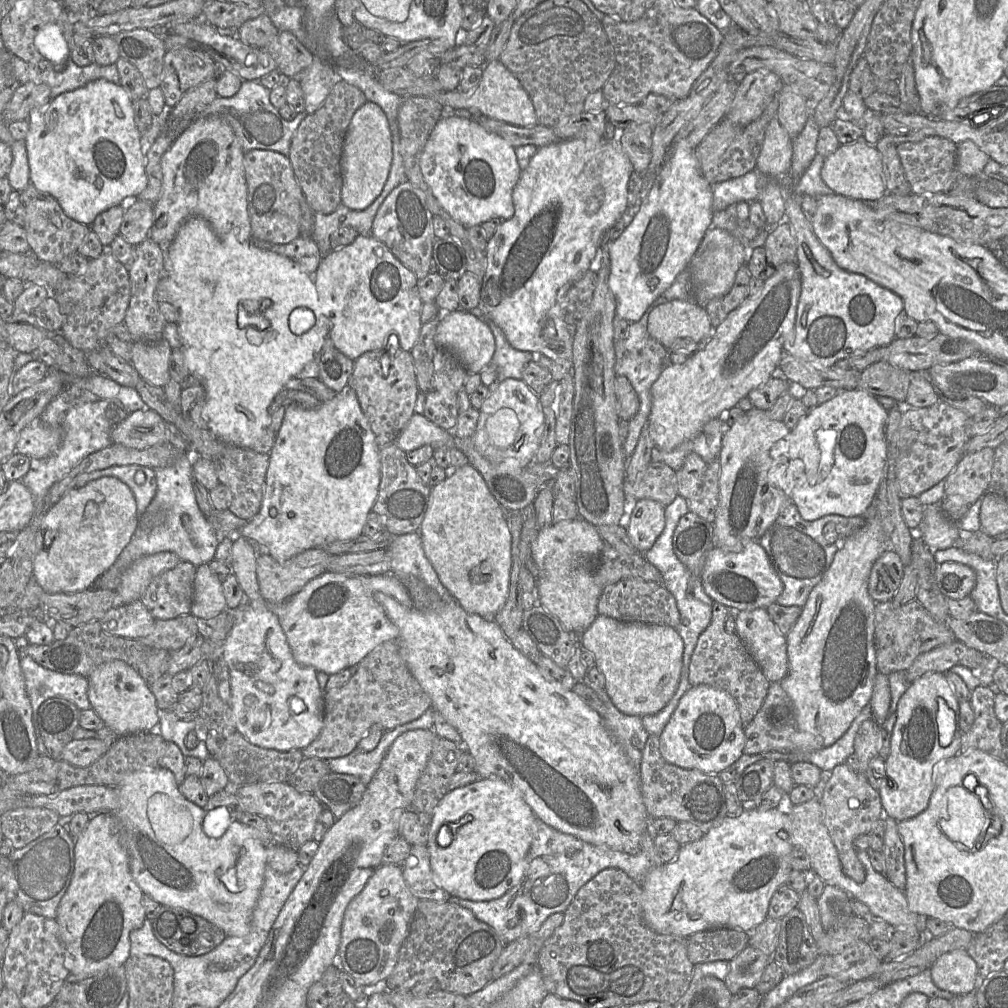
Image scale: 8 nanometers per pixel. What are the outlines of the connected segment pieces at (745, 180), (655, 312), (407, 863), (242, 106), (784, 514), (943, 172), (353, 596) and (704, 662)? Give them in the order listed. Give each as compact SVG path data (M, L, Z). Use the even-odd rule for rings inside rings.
M755 169L736 178L718 182L712 185L712 209L719 211L740 201L752 202L758 200L762 189L764 176Z
M671 300L654 307L648 316L647 329L649 335L659 341L668 350L676 339L691 338L703 343L713 333L709 316L703 306L694 300Z
M412 845L409 856L402 864L395 864L402 870L410 892L419 900L447 901L450 895L433 881L430 856L426 846Z
M244 80L234 96L217 97L205 107L200 117L219 116L225 119L233 128L245 153L254 149L272 150L288 157L292 137L307 114L301 112L297 113L292 120L283 119L279 110L270 102L270 90L259 80Z
M789 501L780 511L774 523L758 539L759 544L765 549L774 570L783 583L783 591L777 598L776 603L783 606L803 607L807 602L811 590L821 581L824 574L829 569L836 552L840 548L842 539L854 535L863 528L864 525L864 516L846 517L829 514L814 521L807 521L801 517L797 506L792 501ZM827 523L835 524L836 530L840 536L840 542L829 544L825 541L823 537L823 528Z
M939 136L897 145L898 156L910 184L911 193L925 195L948 192L951 189L952 174L956 170L957 149L958 146L955 143Z
M325 572L311 579L290 599L279 604L268 604L268 607L278 617L295 661L302 666L313 667L316 671L331 675L359 664L380 644L386 641L398 641L399 629L388 618L383 607L374 599L376 592L394 598L405 607L414 606L407 587L393 573L347 576Z
M713 602L710 624L701 633L691 656L689 683L691 686L710 685L728 692L736 701L743 727L750 723L767 694L769 680L758 667L746 645L736 633L725 630L729 608Z

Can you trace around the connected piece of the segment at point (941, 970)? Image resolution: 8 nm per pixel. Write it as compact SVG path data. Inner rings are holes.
M963 948L943 953L930 970L934 984L954 995L974 991L979 983L977 964Z

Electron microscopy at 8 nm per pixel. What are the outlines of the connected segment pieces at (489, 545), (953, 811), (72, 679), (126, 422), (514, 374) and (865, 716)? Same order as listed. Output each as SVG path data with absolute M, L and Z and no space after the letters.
M467 464L452 468L444 481L430 489L428 508L417 532L422 539L425 555L441 583L461 607L468 613L494 618L505 605L509 593L512 536L504 509L491 495L484 478L475 467Z
M954 786L946 792L949 818L939 825L952 841L964 843L971 851L977 849L980 837L986 836L985 815L989 812L975 793L964 786Z
M20 655L20 667L32 706L38 752L40 756L48 756L49 752L38 728L38 710L41 704L49 698L60 697L74 703L80 710L92 708L88 698L88 679L79 674L66 674L45 668L28 655Z
M145 408L131 413L111 433L113 444L143 450L167 441L165 420L154 410Z
M488 318L483 319L491 328L495 338L495 352L490 364L494 365L497 370L497 382L508 378L522 379L522 371L526 364L533 360L533 354L515 349L499 326Z
M868 703L835 743L805 755L788 754L787 762L791 764L796 761L807 761L816 765L821 770L832 772L836 765L844 763L847 757L854 753L854 739L861 723L872 718L872 710Z

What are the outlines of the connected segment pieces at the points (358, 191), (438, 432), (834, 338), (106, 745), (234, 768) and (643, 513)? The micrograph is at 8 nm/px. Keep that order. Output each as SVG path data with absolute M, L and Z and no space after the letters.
M366 101L353 115L345 136L340 168L341 203L351 210L364 210L381 194L392 162L392 135L380 106Z
M414 413L394 443L407 453L424 445L430 445L434 449L452 448L455 447L455 439L456 436L452 431L443 430L424 415Z
M784 178L784 183L785 220L791 225L796 238L796 264L801 277L801 294L794 329L784 342L784 351L813 365L831 368L839 360L848 359L873 348L888 346L896 338L898 320L904 311L903 300L866 276L840 268L830 252L814 235L810 218L804 214L787 178Z
M111 737L73 739L64 747L60 760L75 767L87 767L105 755L115 741Z
M238 731L225 739L220 751L212 756L222 766L231 787L240 787L255 782L286 782L305 758L302 750L278 751L256 746Z
M651 499L637 501L627 527L628 536L640 553L647 552L666 525L665 506Z

